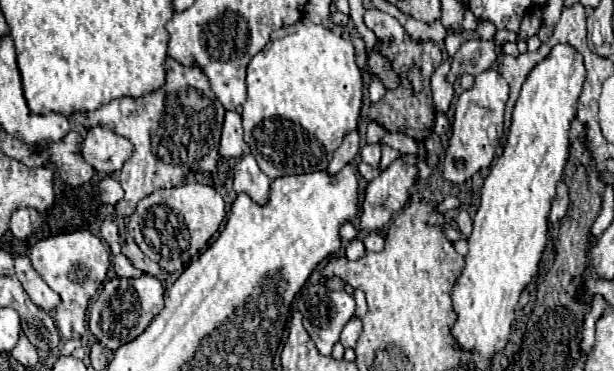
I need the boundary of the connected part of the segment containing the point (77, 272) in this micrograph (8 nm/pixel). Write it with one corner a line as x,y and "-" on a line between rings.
88,230
44,238
28,248
27,255
40,278
60,296
54,320
62,338
82,338
86,332
86,310
90,298
100,290
110,266
108,246

